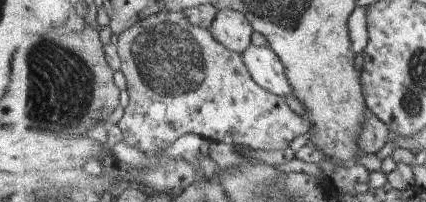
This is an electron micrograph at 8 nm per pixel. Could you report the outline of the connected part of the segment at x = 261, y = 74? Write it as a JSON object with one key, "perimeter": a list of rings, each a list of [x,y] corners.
{"perimeter":[[[251,45],[247,51],[244,51],[243,59],[253,79],[261,87],[284,98],[287,95],[294,95],[286,67],[273,48]]]}

